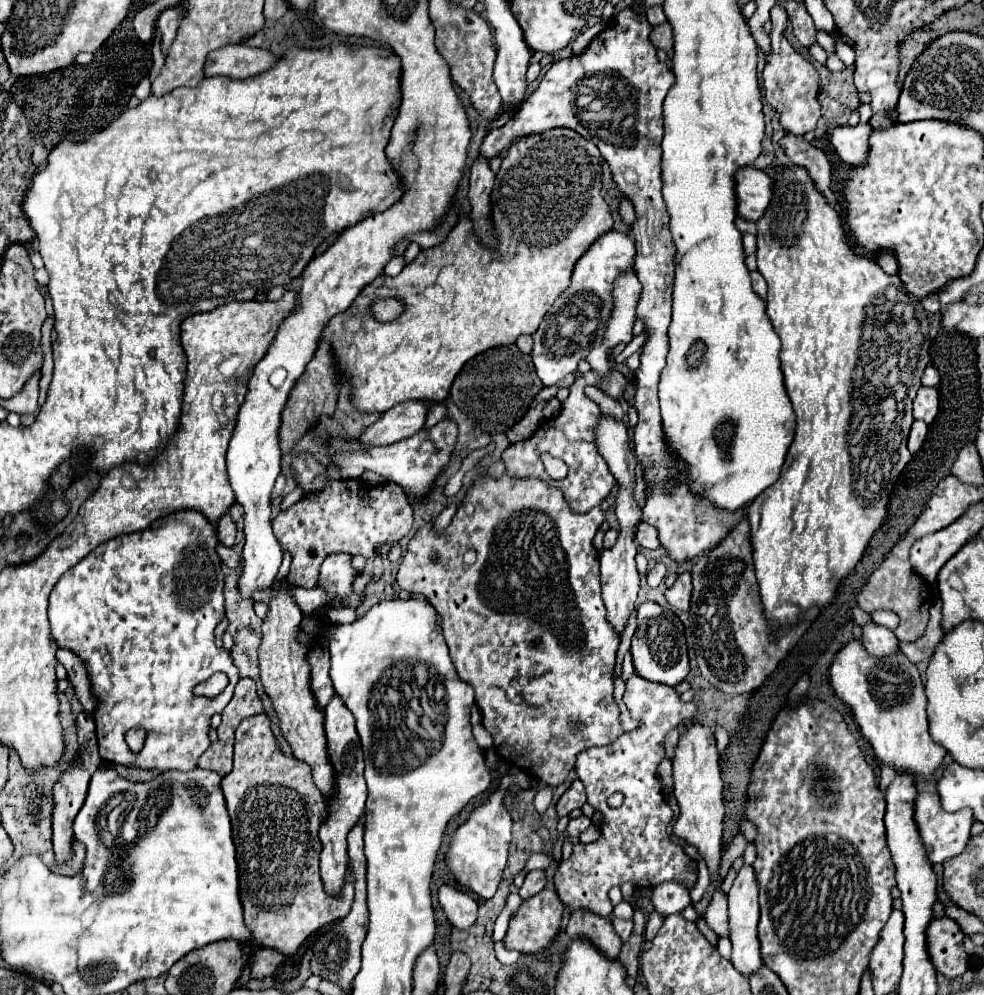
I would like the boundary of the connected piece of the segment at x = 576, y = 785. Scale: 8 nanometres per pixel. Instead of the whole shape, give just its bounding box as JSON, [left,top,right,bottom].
[556,779,586,817]

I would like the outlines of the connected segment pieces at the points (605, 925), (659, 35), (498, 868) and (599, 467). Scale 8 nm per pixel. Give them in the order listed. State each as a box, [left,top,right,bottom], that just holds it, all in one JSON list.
[[566,909,622,957],[650,23,674,53],[446,785,512,899],[502,369,634,513]]

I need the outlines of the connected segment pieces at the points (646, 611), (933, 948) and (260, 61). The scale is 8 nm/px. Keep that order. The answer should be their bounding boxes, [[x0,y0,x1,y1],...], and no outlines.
[[632,601,690,687],[928,917,968,977],[206,45,278,79]]

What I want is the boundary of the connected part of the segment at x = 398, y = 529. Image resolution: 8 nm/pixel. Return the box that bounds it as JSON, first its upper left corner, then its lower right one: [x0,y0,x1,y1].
[272,479,412,589]

